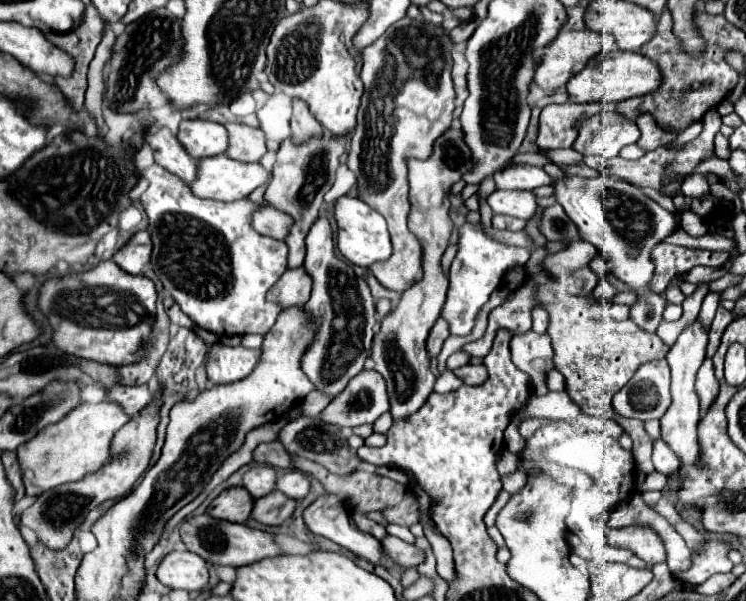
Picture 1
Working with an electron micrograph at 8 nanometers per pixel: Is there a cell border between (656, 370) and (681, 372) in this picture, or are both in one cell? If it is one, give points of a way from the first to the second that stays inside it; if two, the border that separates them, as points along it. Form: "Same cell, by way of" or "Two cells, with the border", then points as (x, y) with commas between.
Two cells, with the border (660, 420), (665, 416), (665, 413), (667, 413), (672, 403), (672, 395), (670, 390), (672, 377), (671, 370), (666, 358)

